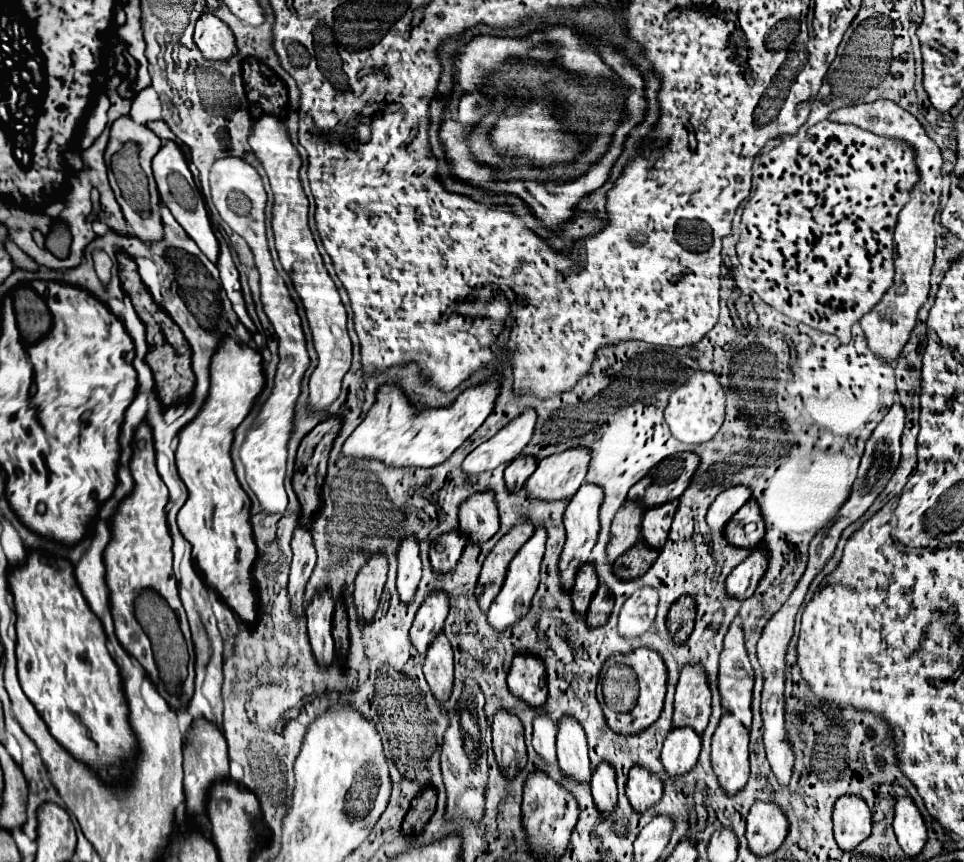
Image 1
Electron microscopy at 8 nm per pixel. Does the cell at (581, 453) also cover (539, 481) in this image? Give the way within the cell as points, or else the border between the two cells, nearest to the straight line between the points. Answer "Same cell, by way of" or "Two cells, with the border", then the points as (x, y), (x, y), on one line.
Same cell, by way of (559, 468)

